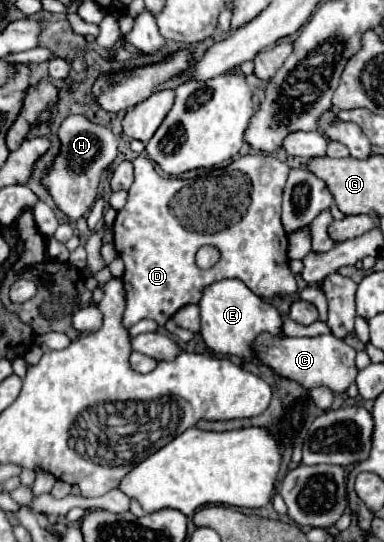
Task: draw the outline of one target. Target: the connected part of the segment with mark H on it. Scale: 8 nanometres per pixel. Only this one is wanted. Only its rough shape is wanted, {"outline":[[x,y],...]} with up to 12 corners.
{"outline":[[60,122],[60,152],[40,182],[70,220],[92,208],[118,154],[110,128]]}

